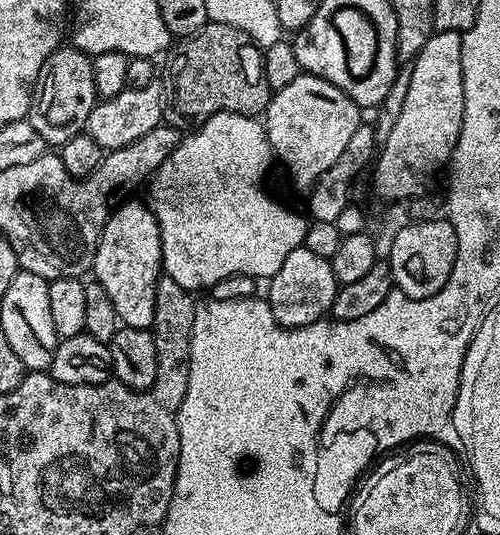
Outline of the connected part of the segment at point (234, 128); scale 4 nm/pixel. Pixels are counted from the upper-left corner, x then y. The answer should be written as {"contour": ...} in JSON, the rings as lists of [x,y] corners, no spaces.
{"contour":[[[219,112],[189,132],[192,133],[181,139],[174,154],[162,162],[150,180],[150,207],[160,231],[163,275],[174,278],[178,286],[193,294],[199,293],[199,288],[211,290],[219,280],[231,276],[271,278],[278,266],[286,262],[290,250],[303,245],[308,224],[303,215],[300,217],[298,213],[291,212],[264,189],[264,179],[272,168],[272,160],[274,164],[267,130],[257,117]]]}

